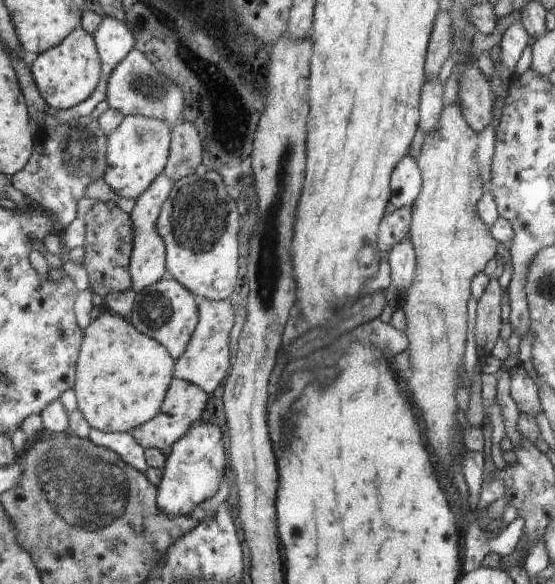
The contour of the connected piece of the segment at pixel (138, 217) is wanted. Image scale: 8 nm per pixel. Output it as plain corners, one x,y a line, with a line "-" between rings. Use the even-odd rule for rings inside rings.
164,173
159,174
151,185
136,199
135,206
130,215
133,215
132,228
137,231
137,251
133,254
133,291
141,291
148,285
157,283
165,269
165,248
163,238
159,234
159,217
165,200
169,197
174,181

